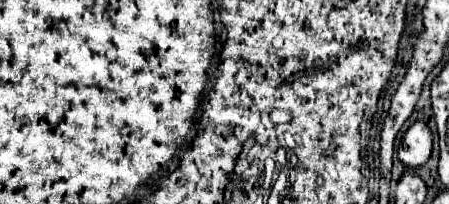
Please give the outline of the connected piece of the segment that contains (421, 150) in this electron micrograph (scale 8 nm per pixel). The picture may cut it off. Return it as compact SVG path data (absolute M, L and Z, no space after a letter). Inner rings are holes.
M417 120L407 128L399 146L399 158L407 168L417 168L425 164L431 156L431 130L423 120Z

